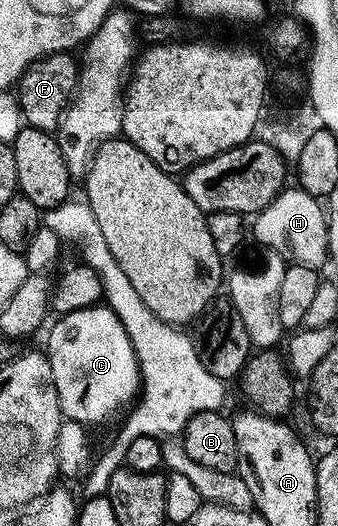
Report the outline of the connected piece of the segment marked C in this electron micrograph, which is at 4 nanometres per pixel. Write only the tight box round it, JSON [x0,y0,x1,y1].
[46,304,141,427]

